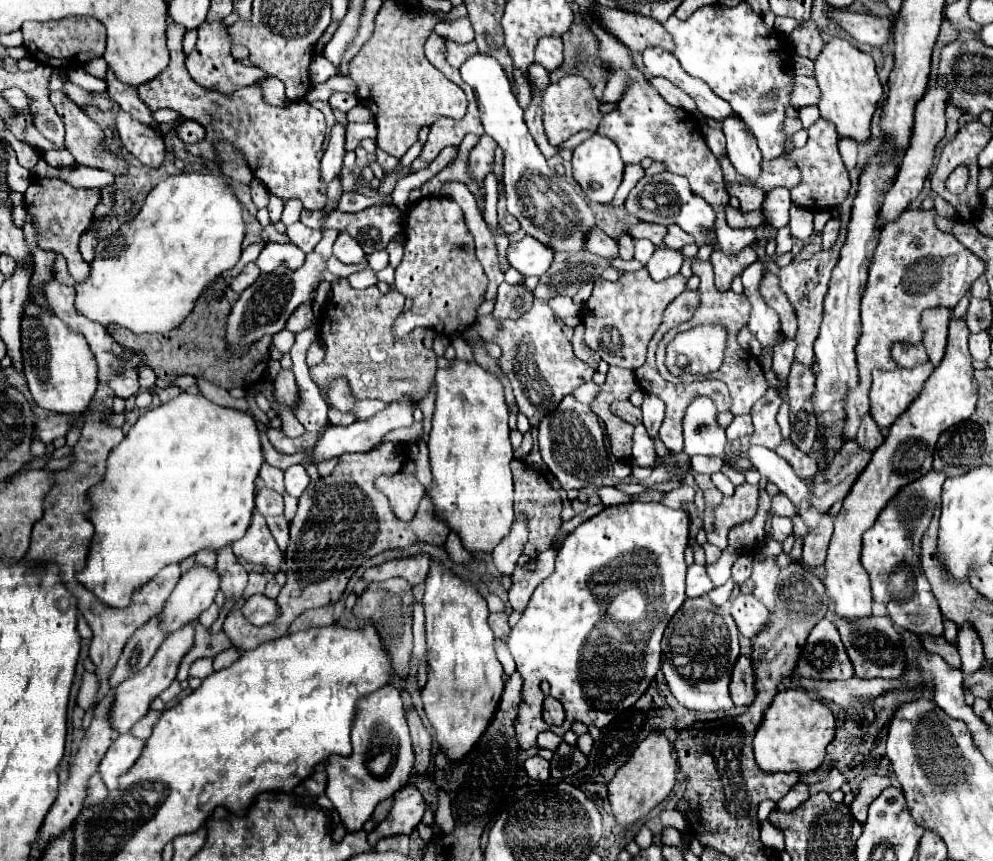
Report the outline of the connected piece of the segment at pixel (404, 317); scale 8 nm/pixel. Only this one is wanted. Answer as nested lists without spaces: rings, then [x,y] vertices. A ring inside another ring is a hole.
[[[423,197],[407,209],[405,221],[405,255],[401,265],[395,269],[393,289],[403,297],[411,299],[411,307],[401,311],[393,323],[393,337],[401,339],[409,335],[415,327],[429,327],[441,335],[459,335],[475,321],[475,309],[483,303],[483,293],[487,289],[487,277],[479,259],[475,257],[473,235],[469,233],[461,207],[447,197]]]

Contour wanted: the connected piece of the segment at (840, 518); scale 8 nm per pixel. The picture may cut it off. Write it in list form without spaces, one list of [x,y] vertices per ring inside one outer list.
[[[951,319],[949,323],[949,341],[945,359],[927,379],[921,395],[909,405],[909,411],[889,427],[889,433],[881,447],[873,453],[869,465],[859,475],[849,495],[843,501],[843,507],[835,519],[835,533],[829,543],[827,561],[825,561],[825,589],[833,599],[835,613],[843,619],[857,621],[871,615],[871,585],[869,575],[861,565],[861,537],[867,529],[873,527],[879,513],[885,505],[899,493],[901,487],[917,481],[921,475],[927,475],[933,465],[933,447],[937,445],[939,435],[955,425],[965,421],[977,403],[977,383],[973,379],[971,353],[967,347],[969,329],[965,319]]]

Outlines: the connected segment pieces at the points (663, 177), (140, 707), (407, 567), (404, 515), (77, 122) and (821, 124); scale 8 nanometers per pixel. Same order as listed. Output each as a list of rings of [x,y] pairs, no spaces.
[[[659,173],[653,177],[643,177],[629,193],[625,207],[629,213],[633,213],[637,219],[641,221],[649,221],[649,223],[659,223],[659,225],[679,225],[685,233],[693,235],[697,246],[702,246],[707,241],[713,241],[713,245],[717,245],[717,237],[711,235],[711,231],[715,231],[715,211],[713,207],[709,207],[709,203],[701,197],[695,195],[689,187],[689,181],[681,175],[673,175],[673,173]]]
[[[191,621],[187,627],[181,627],[177,631],[173,631],[165,641],[163,645],[159,647],[159,651],[155,653],[155,657],[151,659],[151,663],[141,669],[137,675],[129,677],[127,681],[123,681],[115,691],[115,703],[113,703],[113,711],[111,711],[111,717],[113,717],[113,727],[119,731],[119,733],[127,733],[147,711],[149,711],[149,703],[161,693],[165,691],[175,675],[177,675],[177,667],[181,665],[181,659],[185,657],[185,653],[193,647],[195,643],[195,627],[197,627],[197,621]]]
[[[419,553],[419,555],[413,555],[413,557],[391,559],[391,561],[385,561],[381,565],[369,567],[363,573],[363,579],[367,583],[373,583],[373,581],[387,581],[391,577],[403,577],[403,579],[409,581],[409,585],[417,587],[417,585],[425,583],[427,569],[429,569],[429,555]]]
[[[401,473],[391,477],[381,475],[375,487],[389,499],[393,513],[403,521],[409,521],[411,515],[415,515],[419,501],[425,495],[425,487],[415,477],[405,477]]]
[[[53,91],[53,93],[49,95],[49,99],[51,99],[53,107],[57,109],[59,117],[61,117],[63,123],[65,123],[65,131],[67,131],[67,135],[65,135],[65,147],[69,149],[69,152],[73,155],[77,164],[89,165],[89,167],[97,167],[97,169],[105,169],[105,171],[111,171],[113,175],[121,175],[121,173],[127,171],[127,163],[125,163],[123,159],[119,159],[115,153],[111,153],[111,151],[105,149],[101,127],[99,127],[95,121],[91,121],[91,119],[85,115],[83,109],[79,109],[63,91]]]
[[[817,119],[809,129],[807,129],[807,145],[801,149],[787,149],[783,155],[793,161],[799,171],[801,171],[801,183],[797,187],[791,189],[791,199],[793,203],[807,207],[811,211],[821,211],[821,209],[833,209],[837,207],[849,193],[851,181],[849,181],[849,173],[843,165],[843,159],[837,151],[837,131],[833,127],[833,123],[825,121],[825,119]]]

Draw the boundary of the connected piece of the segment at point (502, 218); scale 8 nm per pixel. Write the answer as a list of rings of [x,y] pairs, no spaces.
[[[499,199],[499,209],[497,209],[497,211],[499,211],[499,225],[501,225],[501,229],[503,229],[507,235],[519,231],[517,219],[513,219],[513,217],[507,213],[507,209],[505,209],[505,199]]]

